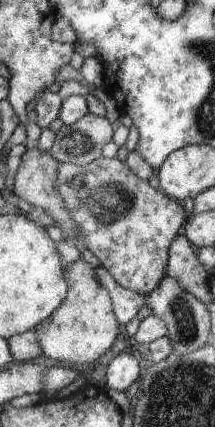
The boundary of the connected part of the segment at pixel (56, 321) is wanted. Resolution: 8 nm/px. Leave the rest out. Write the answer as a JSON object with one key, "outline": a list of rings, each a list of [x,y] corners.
{"outline":[[[80,258],[66,265],[66,279],[70,286],[66,301],[46,321],[36,326],[39,344],[47,357],[63,362],[91,366],[101,358],[121,332],[120,322],[114,313],[114,299],[108,286],[98,277],[96,268]]]}

